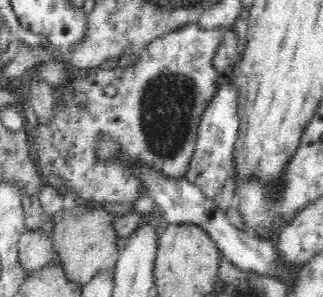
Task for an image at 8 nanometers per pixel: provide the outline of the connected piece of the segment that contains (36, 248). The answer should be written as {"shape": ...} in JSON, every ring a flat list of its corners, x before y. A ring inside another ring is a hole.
{"shape":[[42,229,24,231,18,242,18,261,22,269,31,273,51,264,53,238]]}

